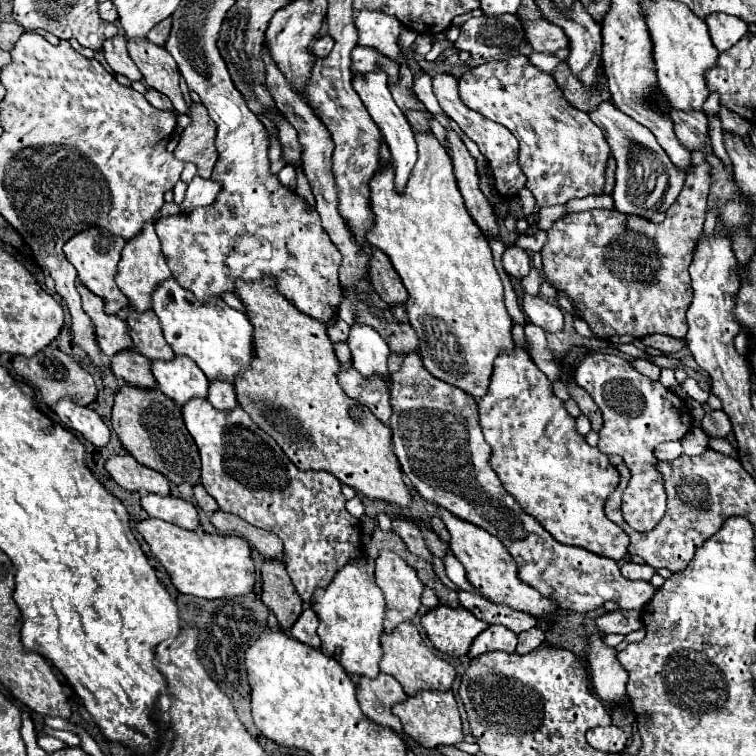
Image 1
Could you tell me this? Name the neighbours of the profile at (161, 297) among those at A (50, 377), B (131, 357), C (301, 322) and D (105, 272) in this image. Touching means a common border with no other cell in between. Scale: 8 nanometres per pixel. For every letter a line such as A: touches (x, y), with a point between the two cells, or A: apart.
A: apart
B: apart
C: touches (254, 347)
D: apart

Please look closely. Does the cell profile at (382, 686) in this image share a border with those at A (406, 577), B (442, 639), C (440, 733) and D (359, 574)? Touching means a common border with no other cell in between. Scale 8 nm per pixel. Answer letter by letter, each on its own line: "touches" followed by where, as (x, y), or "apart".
A: apart
B: apart
C: touches (397, 716)
D: touches (370, 677)

